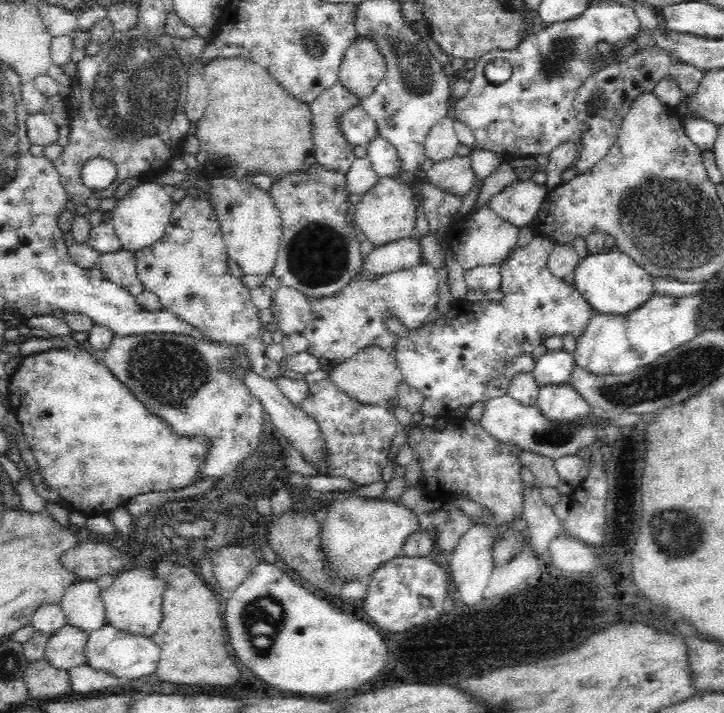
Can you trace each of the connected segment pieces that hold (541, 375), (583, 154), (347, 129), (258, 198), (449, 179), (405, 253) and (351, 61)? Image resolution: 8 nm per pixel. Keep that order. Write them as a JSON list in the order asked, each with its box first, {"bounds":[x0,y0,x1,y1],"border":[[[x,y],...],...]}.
[{"bounds":[532,348,576,384],"border":[[[564,348],[544,351],[534,363],[532,373],[538,384],[568,383],[574,370],[576,359]]]},{"bounds":[570,53,706,176],"border":[[[643,53],[628,63],[604,67],[592,73],[575,93],[575,118],[582,129],[582,136],[578,140],[577,157],[570,166],[574,176],[586,174],[608,154],[620,134],[624,116],[638,95],[652,93],[656,84],[669,80],[676,84],[681,98],[689,100],[696,94],[704,74],[706,71],[692,64],[674,62],[662,53]]]},{"bounds":[334,104,378,145],"border":[[[359,104],[341,110],[337,117],[334,125],[350,144],[363,145],[370,137],[378,134],[376,125]]]},{"bounds":[207,176,283,275],"border":[[[218,176],[207,180],[211,203],[221,226],[221,238],[229,257],[243,269],[245,275],[271,274],[283,234],[282,217],[269,192],[234,176]]]},{"bounds":[426,154,476,197],"border":[[[453,154],[440,162],[431,163],[426,171],[428,183],[454,196],[463,197],[476,180],[471,154]]]},{"bounds":[351,237,420,282],"border":[[[409,237],[387,242],[363,256],[362,266],[351,282],[376,282],[384,274],[412,268],[420,258],[417,240]]]},{"bounds":[339,35,387,98],"border":[[[356,35],[349,45],[339,70],[339,81],[360,98],[378,84],[387,63],[378,41],[370,35]]]}]

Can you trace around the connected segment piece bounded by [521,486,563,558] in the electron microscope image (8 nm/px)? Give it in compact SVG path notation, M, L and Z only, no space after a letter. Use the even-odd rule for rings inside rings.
M539 486L524 489L521 517L526 519L528 525L527 548L536 558L540 558L549 549L550 542L563 535L563 523L556 516L553 507L540 501Z

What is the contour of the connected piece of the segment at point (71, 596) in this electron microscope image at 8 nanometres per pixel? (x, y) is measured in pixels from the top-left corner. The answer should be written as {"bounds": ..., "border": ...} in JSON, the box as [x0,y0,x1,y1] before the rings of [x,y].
{"bounds":[61,580,105,632],"border":[[[95,580],[68,585],[64,589],[61,606],[66,622],[82,630],[90,632],[105,623],[105,603]]]}

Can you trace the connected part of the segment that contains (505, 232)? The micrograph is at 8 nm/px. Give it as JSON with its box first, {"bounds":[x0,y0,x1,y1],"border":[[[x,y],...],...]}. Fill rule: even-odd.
{"bounds":[446,202,520,270],"border":[[[487,202],[475,211],[462,216],[458,222],[453,222],[447,228],[446,241],[452,256],[463,270],[470,270],[477,266],[501,266],[510,258],[510,252],[520,242],[520,226],[510,224],[490,207]]]}

